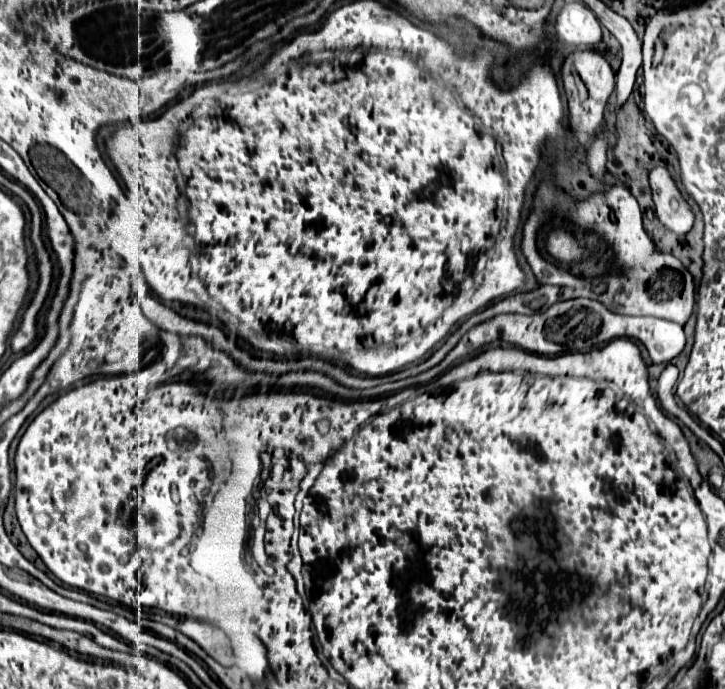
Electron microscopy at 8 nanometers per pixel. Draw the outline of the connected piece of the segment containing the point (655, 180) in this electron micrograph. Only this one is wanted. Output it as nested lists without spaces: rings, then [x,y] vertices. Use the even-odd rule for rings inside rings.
[[[655,167],[649,173],[649,183],[653,191],[655,211],[659,221],[677,235],[687,235],[693,227],[693,213],[679,193],[675,181],[665,167]]]

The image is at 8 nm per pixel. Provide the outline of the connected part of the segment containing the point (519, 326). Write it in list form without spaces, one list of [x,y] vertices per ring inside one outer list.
[[[569,299],[569,301],[561,301],[557,305],[551,305],[549,311],[537,315],[537,317],[521,317],[521,315],[497,315],[477,327],[473,327],[467,335],[463,335],[463,339],[457,343],[457,347],[433,369],[403,379],[403,381],[395,381],[395,383],[385,383],[385,385],[377,385],[373,389],[345,389],[343,385],[335,385],[333,379],[321,375],[321,373],[313,373],[313,371],[305,371],[305,373],[287,373],[281,375],[275,383],[273,389],[295,389],[295,387],[317,387],[333,397],[339,399],[351,399],[351,401],[359,401],[359,399],[373,399],[373,397],[383,397],[383,395],[391,395],[397,393],[401,389],[407,387],[417,387],[417,385],[425,385],[431,379],[439,377],[441,373],[445,373],[455,361],[473,355],[475,351],[479,351],[483,345],[489,343],[497,343],[503,341],[507,345],[519,347],[523,351],[531,351],[531,353],[539,353],[539,355],[559,355],[559,353],[585,353],[591,351],[593,347],[597,347],[599,343],[611,341],[615,337],[629,337],[629,339],[637,339],[641,341],[653,363],[669,363],[671,359],[675,359],[683,347],[685,347],[685,335],[683,335],[683,327],[673,323],[673,321],[665,321],[665,319],[657,319],[657,317],[631,317],[631,315],[619,315],[619,313],[611,313],[603,303],[593,301],[593,299]]]

